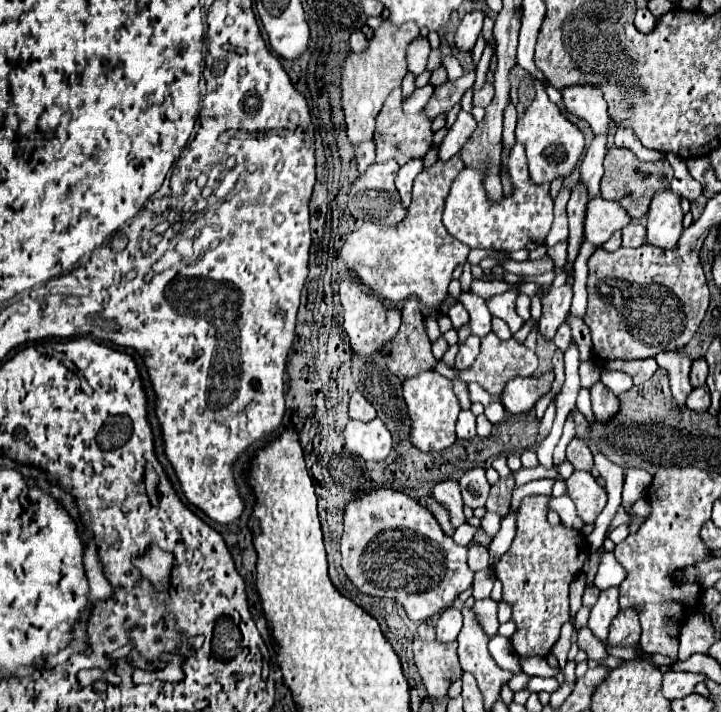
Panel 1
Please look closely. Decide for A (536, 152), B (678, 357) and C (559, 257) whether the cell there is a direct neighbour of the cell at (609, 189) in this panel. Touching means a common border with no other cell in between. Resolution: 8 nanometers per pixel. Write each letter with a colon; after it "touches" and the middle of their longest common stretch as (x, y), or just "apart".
A: apart
B: apart
C: apart

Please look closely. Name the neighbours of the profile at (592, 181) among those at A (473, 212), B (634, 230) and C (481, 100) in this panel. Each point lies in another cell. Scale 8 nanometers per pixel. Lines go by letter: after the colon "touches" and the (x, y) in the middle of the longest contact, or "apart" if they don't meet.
A: apart
B: apart
C: apart

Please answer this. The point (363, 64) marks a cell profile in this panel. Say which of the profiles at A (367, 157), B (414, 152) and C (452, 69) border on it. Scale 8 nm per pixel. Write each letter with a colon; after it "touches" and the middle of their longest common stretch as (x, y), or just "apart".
A: touches (363, 141)
B: touches (379, 111)
C: apart

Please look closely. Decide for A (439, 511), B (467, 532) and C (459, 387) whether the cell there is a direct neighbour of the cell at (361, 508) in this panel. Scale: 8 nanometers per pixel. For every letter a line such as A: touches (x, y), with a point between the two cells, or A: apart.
A: touches (434, 519)
B: touches (458, 544)
C: apart

